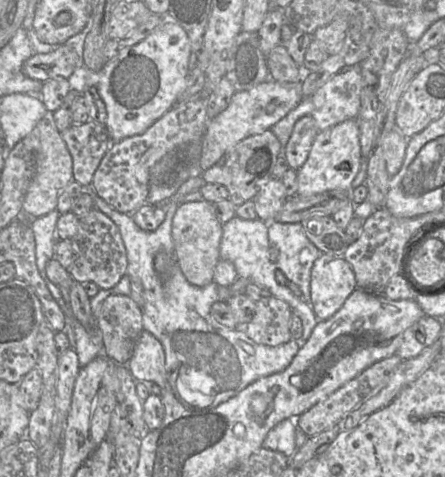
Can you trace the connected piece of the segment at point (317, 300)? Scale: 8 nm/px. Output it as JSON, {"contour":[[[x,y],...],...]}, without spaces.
{"contour":[[[318,257],[311,270],[311,305],[317,319],[332,317],[356,288],[354,271],[343,257]]]}

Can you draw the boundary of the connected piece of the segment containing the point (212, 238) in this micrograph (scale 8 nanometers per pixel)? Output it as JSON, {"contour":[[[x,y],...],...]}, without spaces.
{"contour":[[[205,201],[181,203],[172,221],[172,239],[176,264],[193,286],[204,287],[213,282],[214,270],[220,260],[222,223],[212,212],[212,204]]]}

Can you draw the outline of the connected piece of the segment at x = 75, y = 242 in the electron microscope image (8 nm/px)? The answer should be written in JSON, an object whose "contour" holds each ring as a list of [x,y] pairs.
{"contour":[[[97,208],[79,217],[78,230],[71,240],[75,260],[67,269],[75,282],[94,282],[100,289],[114,287],[126,274],[128,261],[119,228]]]}

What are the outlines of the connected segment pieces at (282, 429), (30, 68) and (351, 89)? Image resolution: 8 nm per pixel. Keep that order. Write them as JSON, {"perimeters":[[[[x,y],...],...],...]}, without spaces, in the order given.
{"perimeters":[[[[285,419],[275,425],[266,435],[262,447],[280,452],[288,458],[301,447],[308,436],[298,429],[297,423]]],[[[59,46],[46,54],[35,54],[22,66],[22,72],[29,78],[45,82],[53,78],[68,79],[78,65],[81,57],[71,47]]],[[[356,64],[331,77],[312,95],[311,116],[320,131],[356,119],[361,106],[362,75]]]]}

